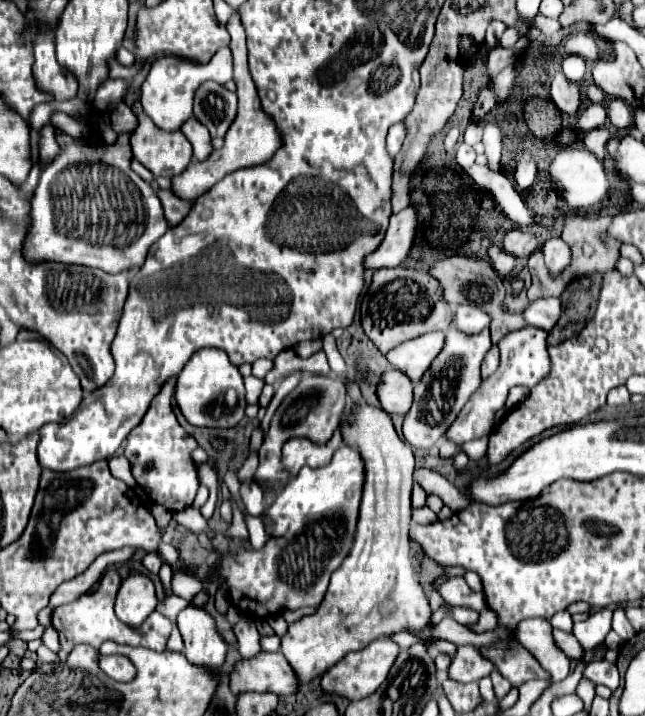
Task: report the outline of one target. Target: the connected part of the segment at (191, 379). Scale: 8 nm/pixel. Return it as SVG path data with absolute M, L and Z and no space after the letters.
M200 349L180 371L174 387L174 399L190 425L232 429L244 419L244 385L238 367L234 367L224 351Z

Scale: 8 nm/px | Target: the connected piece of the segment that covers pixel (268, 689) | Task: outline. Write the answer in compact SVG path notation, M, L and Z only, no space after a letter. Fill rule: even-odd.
M260 651L252 659L240 659L230 673L230 691L242 695L246 691L292 695L298 691L296 675L282 653Z

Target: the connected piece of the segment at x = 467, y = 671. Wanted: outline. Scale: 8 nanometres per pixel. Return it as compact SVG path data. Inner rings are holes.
M462 645L458 647L452 665L450 665L450 679L460 683L480 681L482 677L490 675L494 669L494 663L482 655L482 651L476 645Z

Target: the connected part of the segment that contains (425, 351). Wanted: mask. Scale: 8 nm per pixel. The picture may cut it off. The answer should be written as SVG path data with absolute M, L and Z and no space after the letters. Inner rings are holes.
M434 331L394 347L394 351L386 353L386 359L390 361L392 367L398 367L406 375L410 375L412 383L418 383L422 373L430 367L432 359L440 353L442 347L444 347L444 333Z

